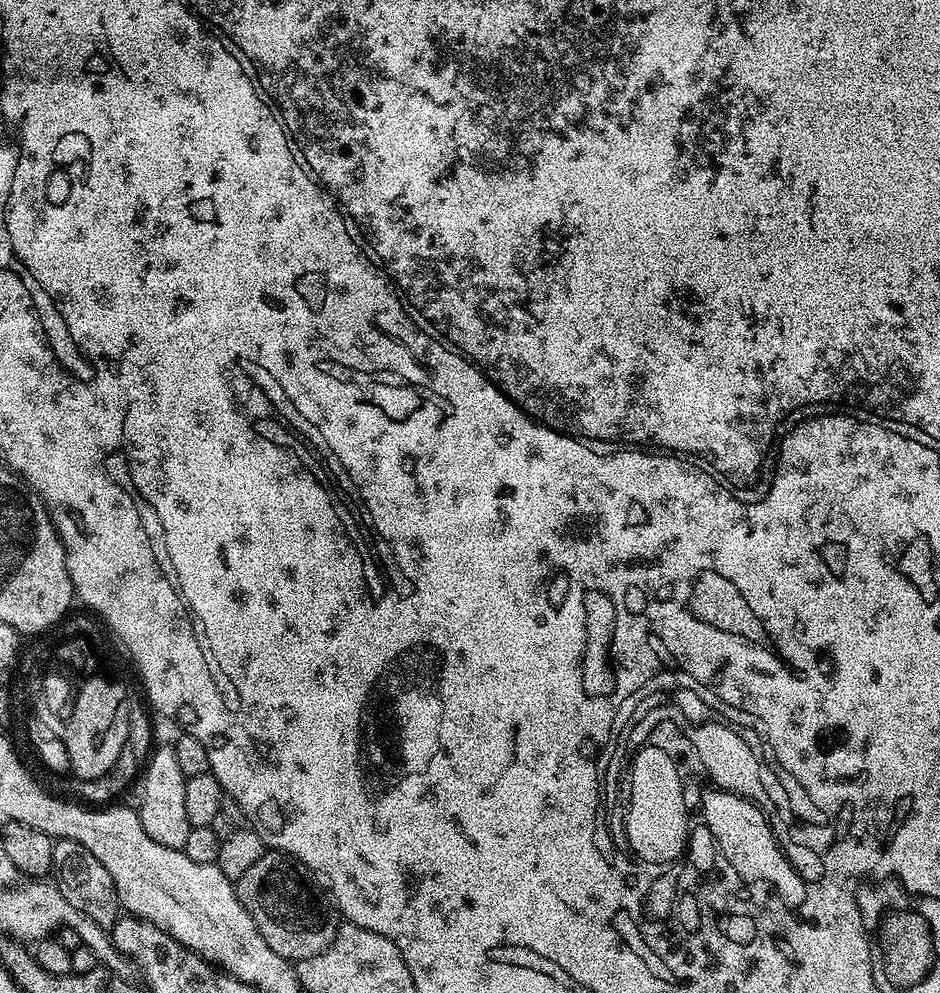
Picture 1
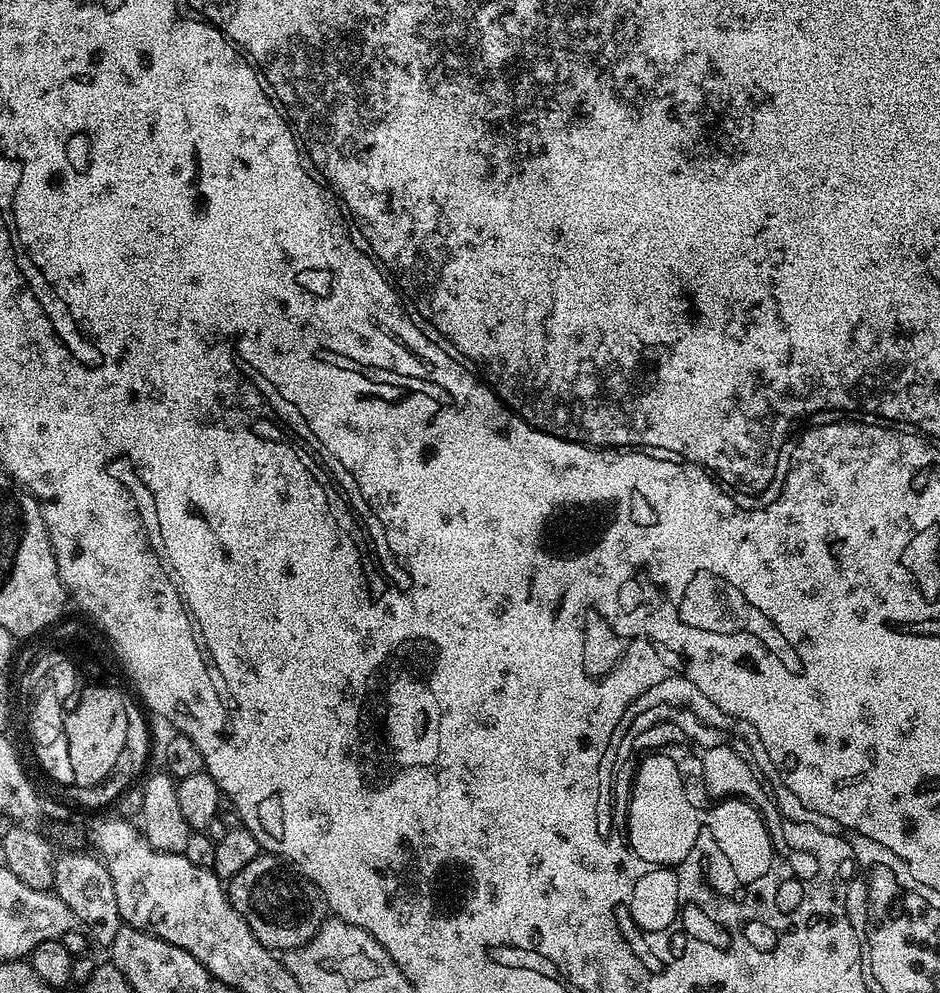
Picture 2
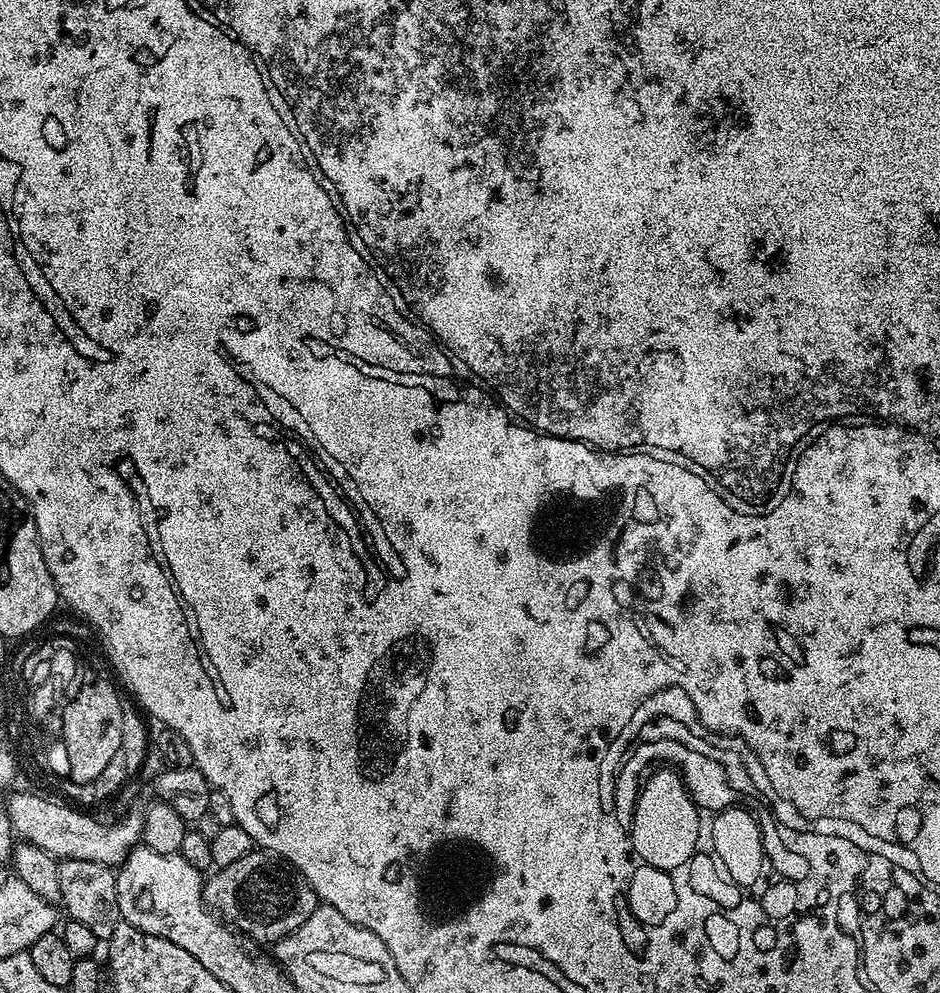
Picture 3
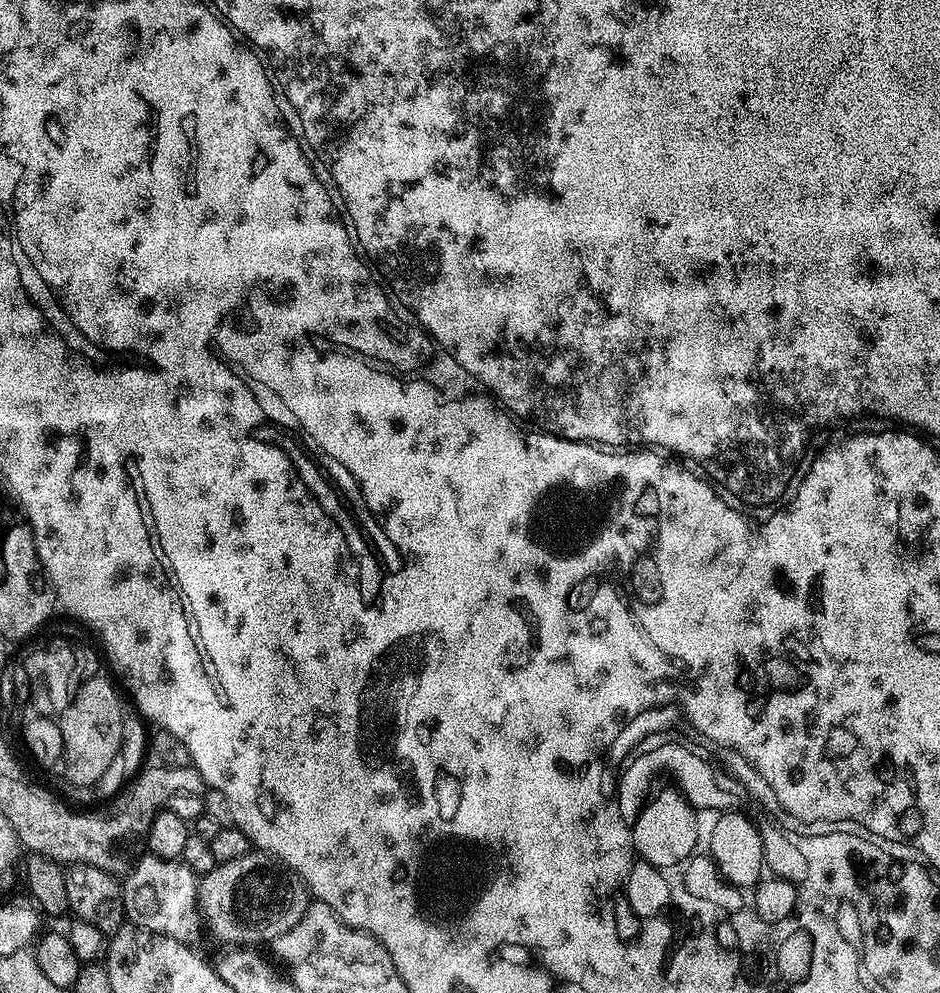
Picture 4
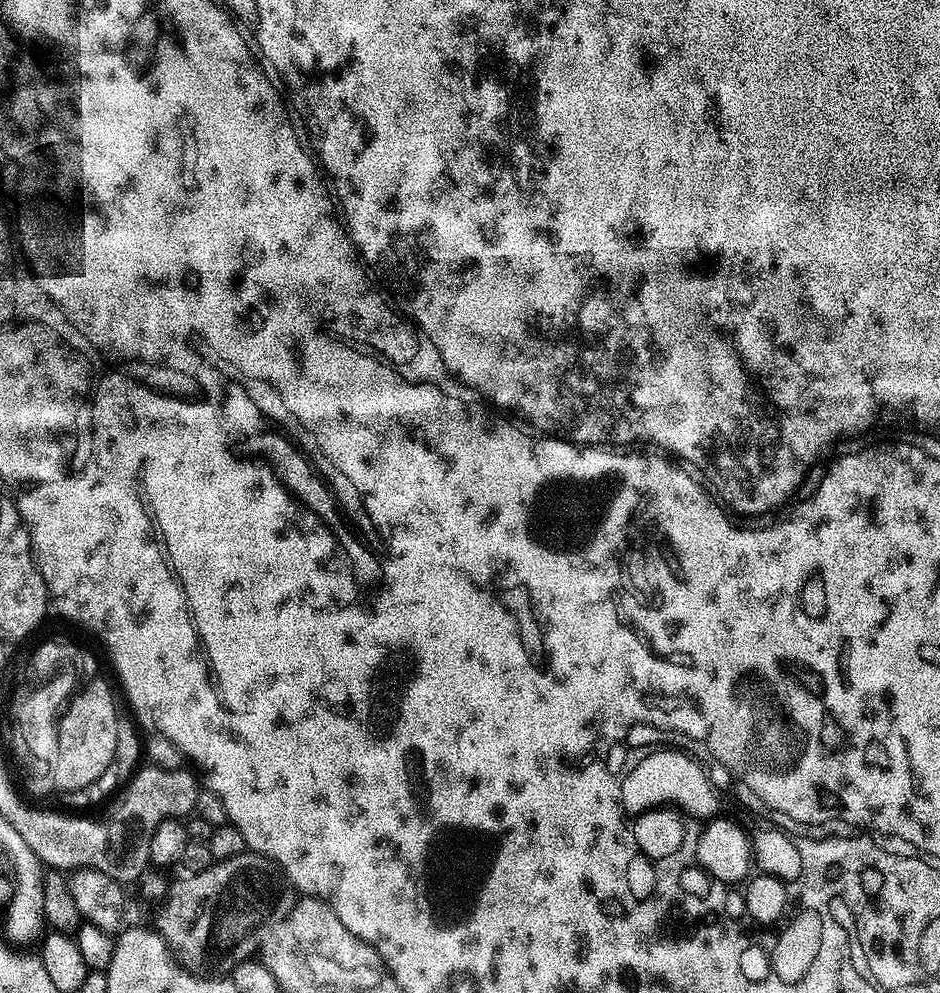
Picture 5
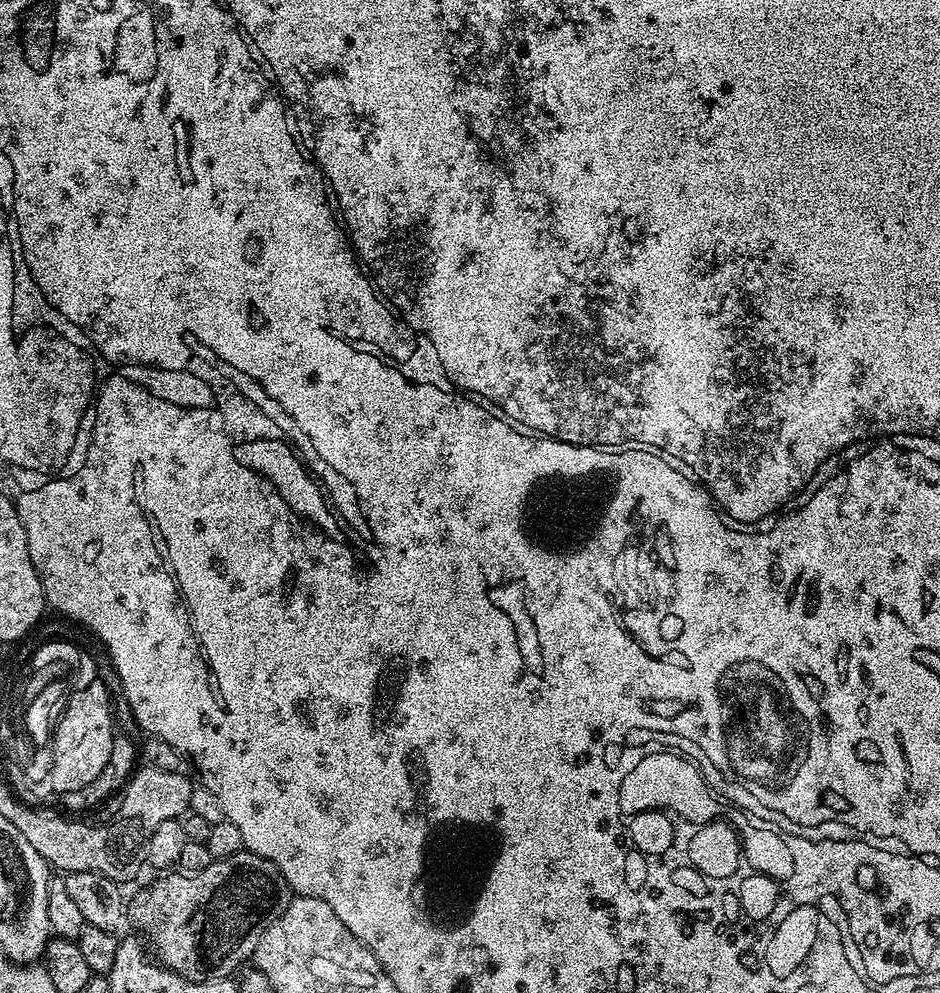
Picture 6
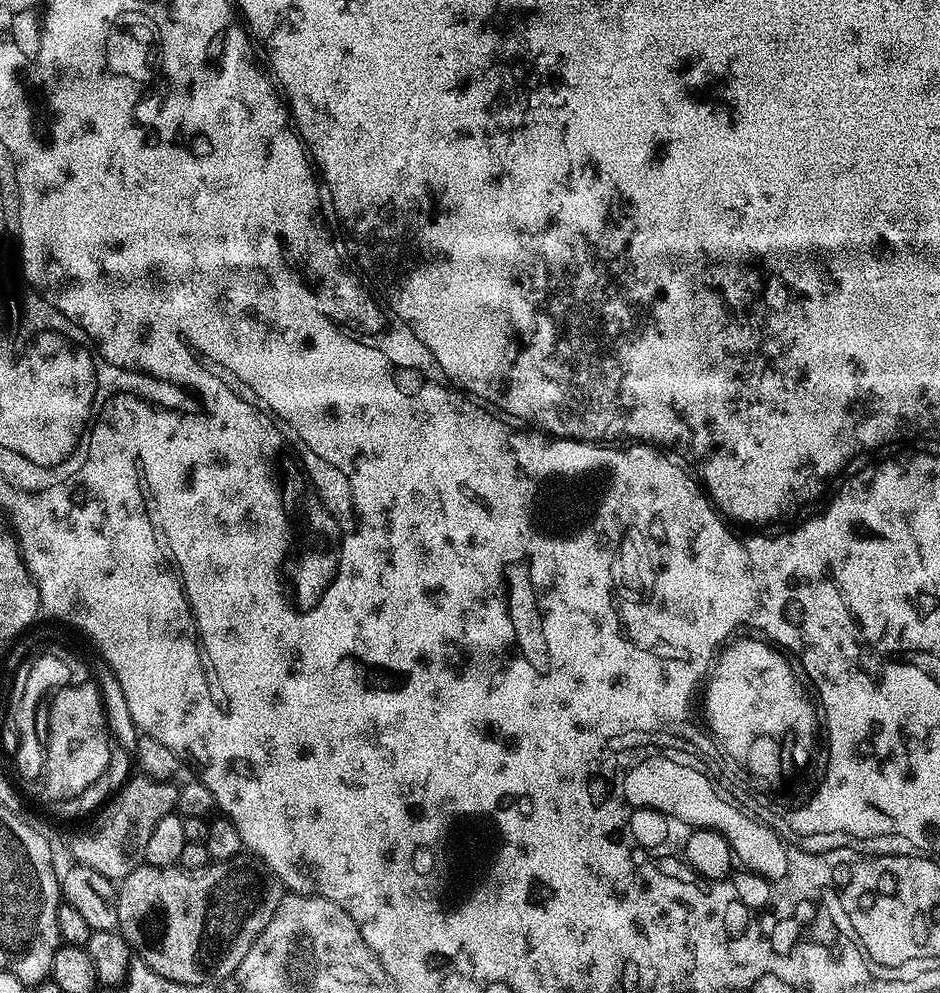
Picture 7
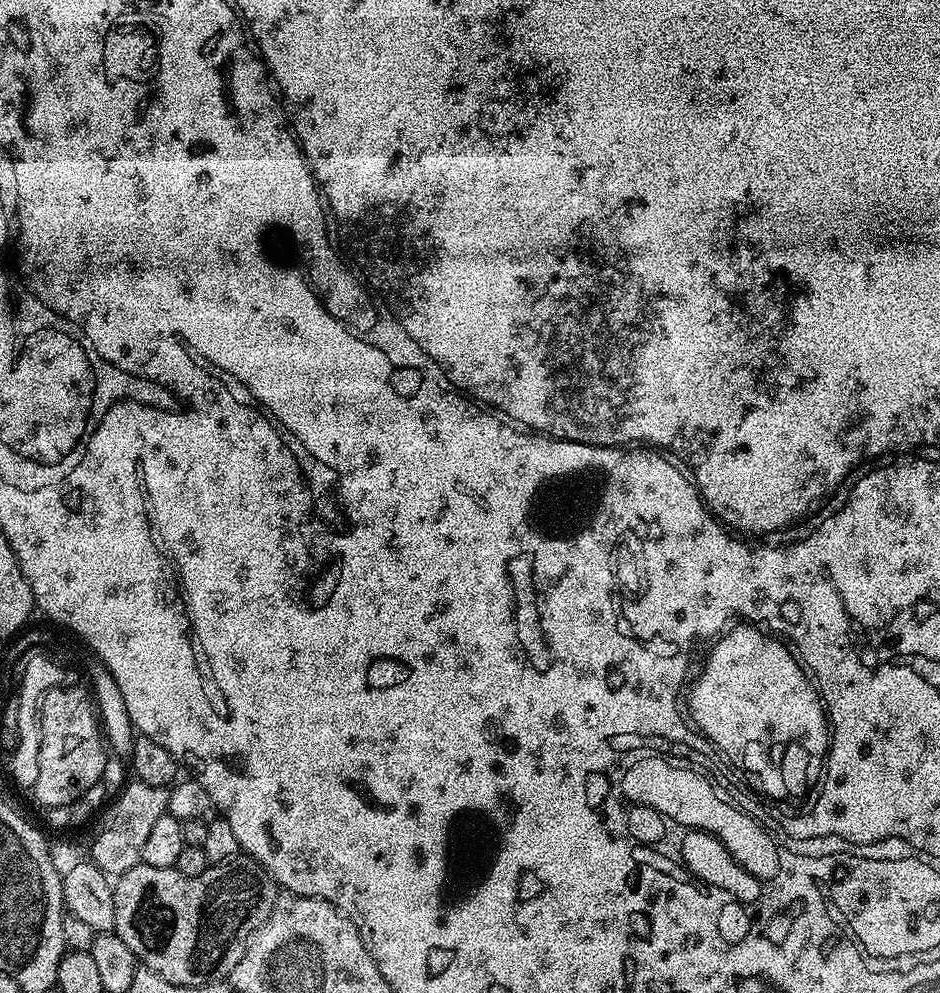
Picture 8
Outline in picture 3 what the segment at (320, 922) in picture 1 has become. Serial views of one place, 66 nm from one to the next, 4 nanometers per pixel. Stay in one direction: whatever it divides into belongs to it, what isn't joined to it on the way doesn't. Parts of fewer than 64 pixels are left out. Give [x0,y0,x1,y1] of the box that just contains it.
[204,850,318,942]

